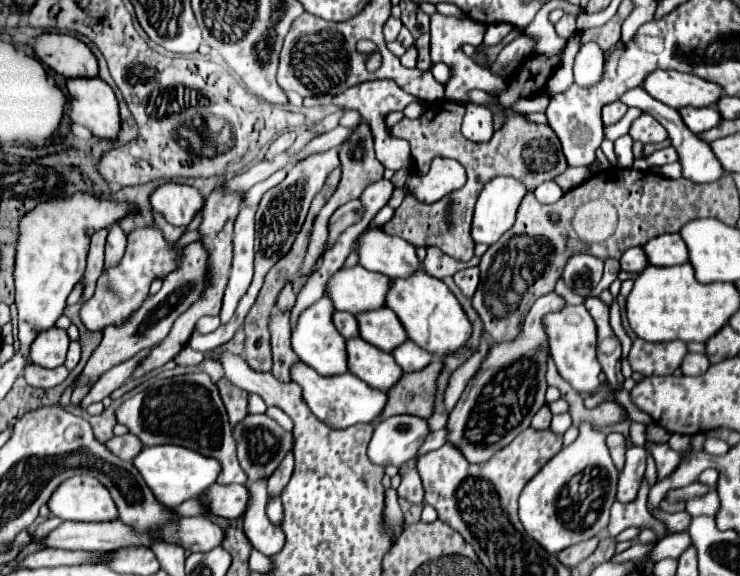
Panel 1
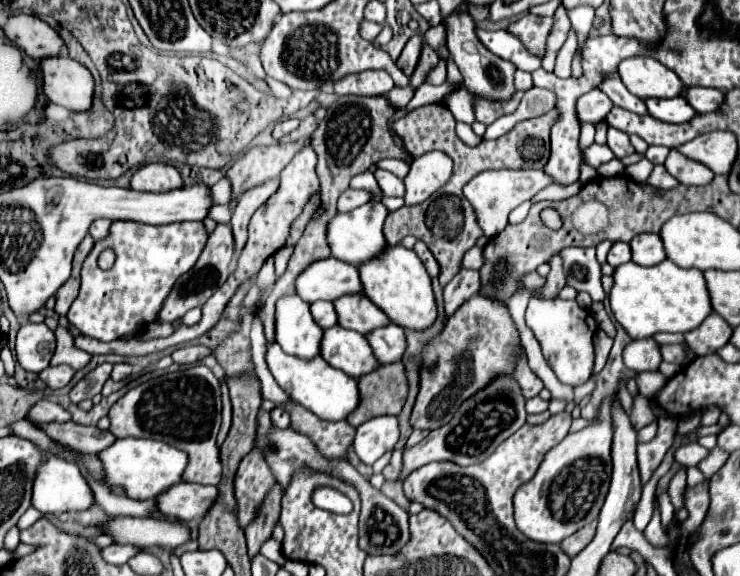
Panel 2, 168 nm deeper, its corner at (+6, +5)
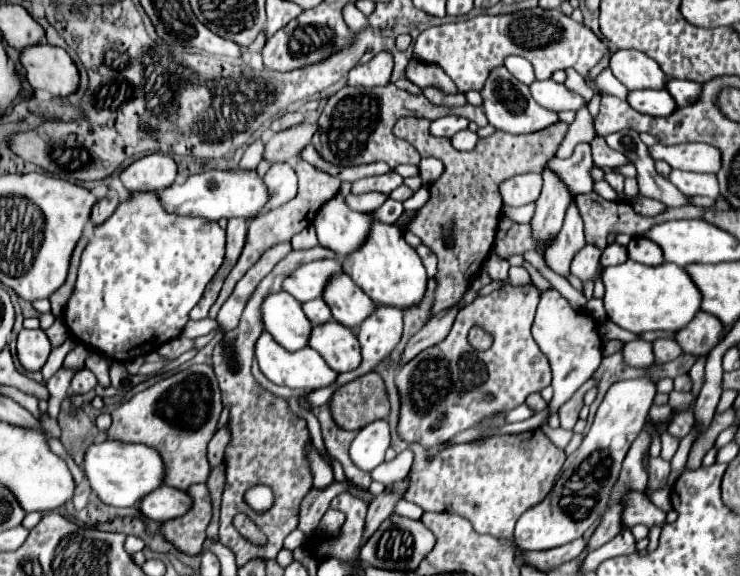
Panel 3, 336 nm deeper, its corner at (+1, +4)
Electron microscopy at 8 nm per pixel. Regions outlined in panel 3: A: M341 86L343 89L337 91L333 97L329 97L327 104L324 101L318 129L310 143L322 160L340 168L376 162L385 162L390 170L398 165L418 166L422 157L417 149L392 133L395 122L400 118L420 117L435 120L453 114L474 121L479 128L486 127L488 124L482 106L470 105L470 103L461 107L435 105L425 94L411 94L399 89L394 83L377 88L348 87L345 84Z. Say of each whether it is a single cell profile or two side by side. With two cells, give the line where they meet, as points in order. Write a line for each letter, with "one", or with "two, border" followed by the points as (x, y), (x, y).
A: one

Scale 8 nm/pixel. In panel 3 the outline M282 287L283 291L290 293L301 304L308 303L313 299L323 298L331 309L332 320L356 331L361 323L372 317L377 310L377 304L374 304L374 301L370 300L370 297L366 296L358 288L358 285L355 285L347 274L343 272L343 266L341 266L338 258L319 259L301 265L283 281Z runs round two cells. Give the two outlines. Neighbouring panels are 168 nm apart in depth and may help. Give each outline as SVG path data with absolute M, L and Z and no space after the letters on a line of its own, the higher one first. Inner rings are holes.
M338 258L310 261L301 265L283 281L283 291L290 293L300 303L322 298L329 280L344 273Z
M345 272L329 280L322 298L331 309L332 320L356 331L377 310L377 304Z

